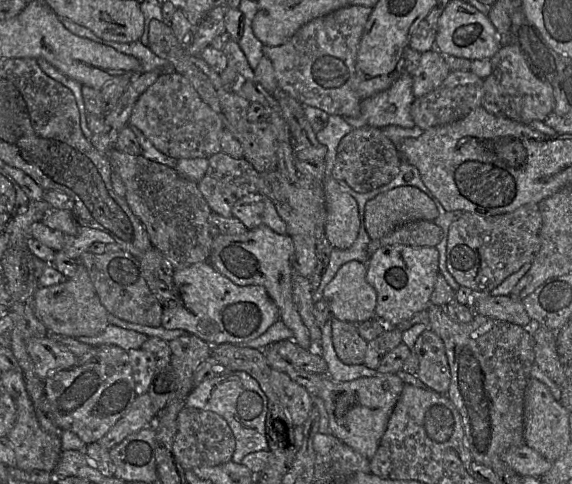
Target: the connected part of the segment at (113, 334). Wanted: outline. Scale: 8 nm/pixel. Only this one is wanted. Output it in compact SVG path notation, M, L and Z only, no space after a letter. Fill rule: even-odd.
M109 324L104 332L99 335L77 337L76 339L90 346L114 345L125 351L129 351L131 349L141 349L142 344L148 339L148 336L137 331Z

